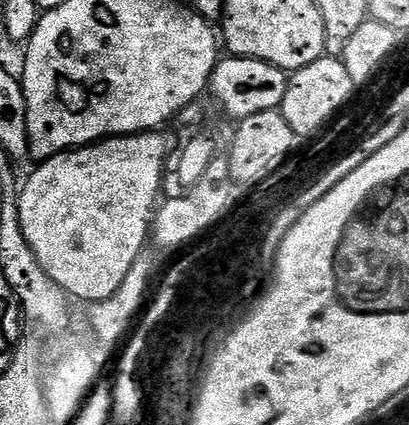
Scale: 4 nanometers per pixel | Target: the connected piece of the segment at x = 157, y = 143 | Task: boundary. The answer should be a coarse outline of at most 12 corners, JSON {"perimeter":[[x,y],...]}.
{"perimeter":[[160,132],[41,161],[18,201],[38,264],[84,304],[154,226]]}

